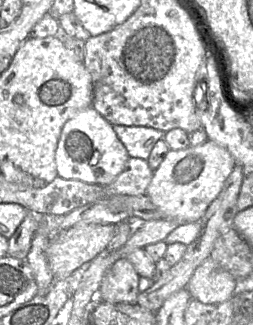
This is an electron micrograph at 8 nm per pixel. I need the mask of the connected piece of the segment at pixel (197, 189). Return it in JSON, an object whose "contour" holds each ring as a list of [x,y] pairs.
{"contour":[[[209,139],[201,145],[182,150],[169,150],[154,171],[146,190],[147,196],[166,218],[182,222],[199,222],[235,166],[233,156]]]}

